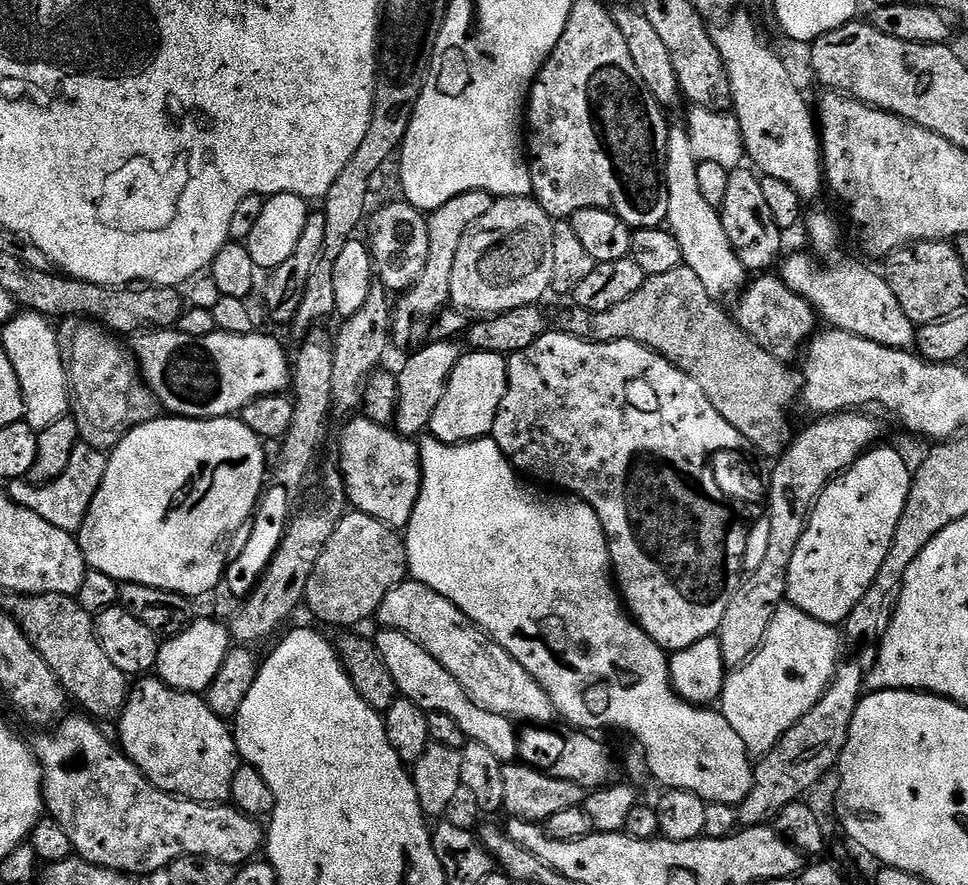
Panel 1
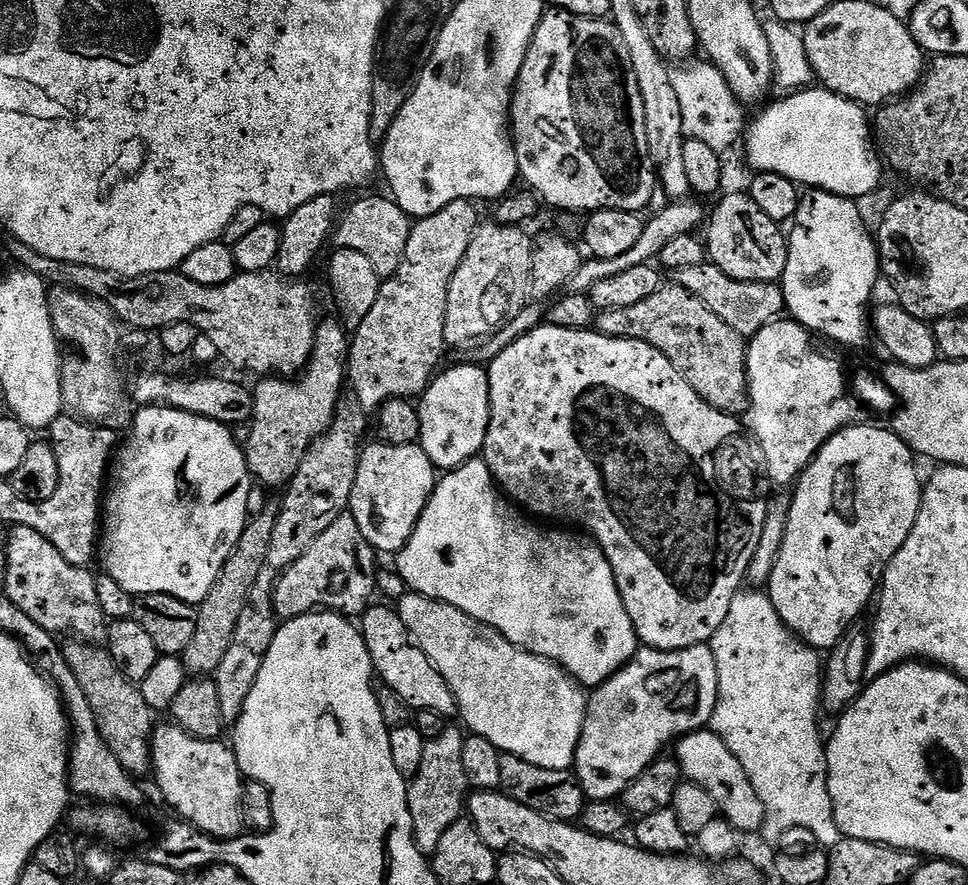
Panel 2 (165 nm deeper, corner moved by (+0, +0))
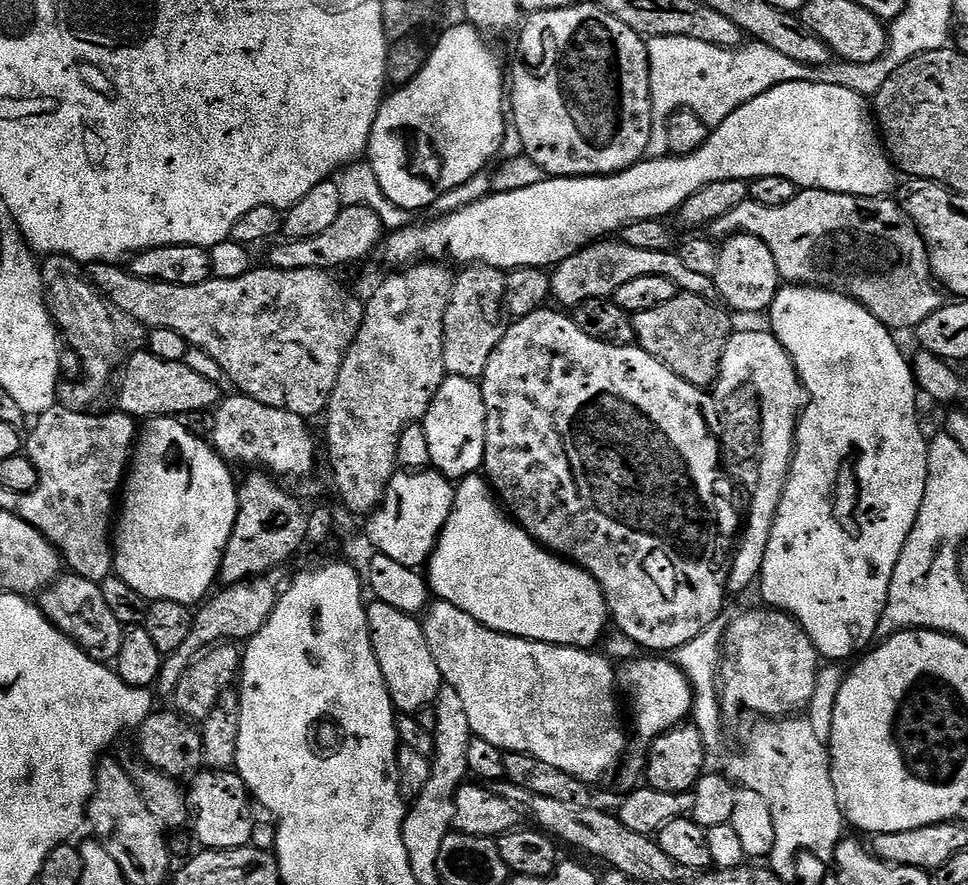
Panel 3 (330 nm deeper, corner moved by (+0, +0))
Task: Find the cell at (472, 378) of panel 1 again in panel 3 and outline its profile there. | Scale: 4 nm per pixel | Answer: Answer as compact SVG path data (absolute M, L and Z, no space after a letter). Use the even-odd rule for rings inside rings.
M445 375L442 386L423 418L426 438L430 441L431 467L449 478L479 473L484 467L486 442L486 402L477 381Z

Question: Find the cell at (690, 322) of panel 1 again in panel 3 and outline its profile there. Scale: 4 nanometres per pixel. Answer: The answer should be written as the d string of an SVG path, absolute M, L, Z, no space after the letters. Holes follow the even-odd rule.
M677 291L676 296L663 306L635 313L632 325L636 335L635 343L646 350L646 354L658 358L658 362L674 370L678 378L708 390L711 384L713 387L721 378L720 367L726 354L726 342L734 331L731 318L719 303L698 294Z

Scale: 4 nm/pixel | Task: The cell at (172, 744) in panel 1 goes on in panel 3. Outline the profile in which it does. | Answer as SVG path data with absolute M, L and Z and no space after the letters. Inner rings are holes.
M201 771L191 777L192 789L187 789L188 818L190 829L196 840L204 848L247 848L252 843L252 814L250 811L250 793L244 779L235 771L213 772Z

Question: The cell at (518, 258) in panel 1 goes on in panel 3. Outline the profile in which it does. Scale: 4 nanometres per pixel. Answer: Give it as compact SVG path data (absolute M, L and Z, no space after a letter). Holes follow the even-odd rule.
M468 266L452 281L452 297L444 319L444 371L479 381L486 370L490 354L502 342L506 327L504 307L505 273L499 268Z

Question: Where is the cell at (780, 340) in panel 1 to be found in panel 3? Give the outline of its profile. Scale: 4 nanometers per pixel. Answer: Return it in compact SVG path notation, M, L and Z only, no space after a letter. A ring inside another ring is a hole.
M623 238L597 240L595 244L588 244L570 258L555 265L550 272L551 299L565 304L560 305L565 309L572 310L590 298L611 298L618 286L623 286L634 278L642 278L645 274L662 274L662 278L670 278L670 282L674 282L681 292L698 294L711 301L717 299L715 279L706 274L693 274L675 251L637 250L635 246L626 246Z

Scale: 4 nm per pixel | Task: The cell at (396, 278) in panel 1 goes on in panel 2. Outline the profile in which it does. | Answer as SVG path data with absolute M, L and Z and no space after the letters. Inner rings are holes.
M364 196L354 201L348 213L339 217L334 229L334 244L337 249L358 250L371 261L379 276L387 278L395 274L398 266L402 266L414 220L398 207L395 200L384 196Z

